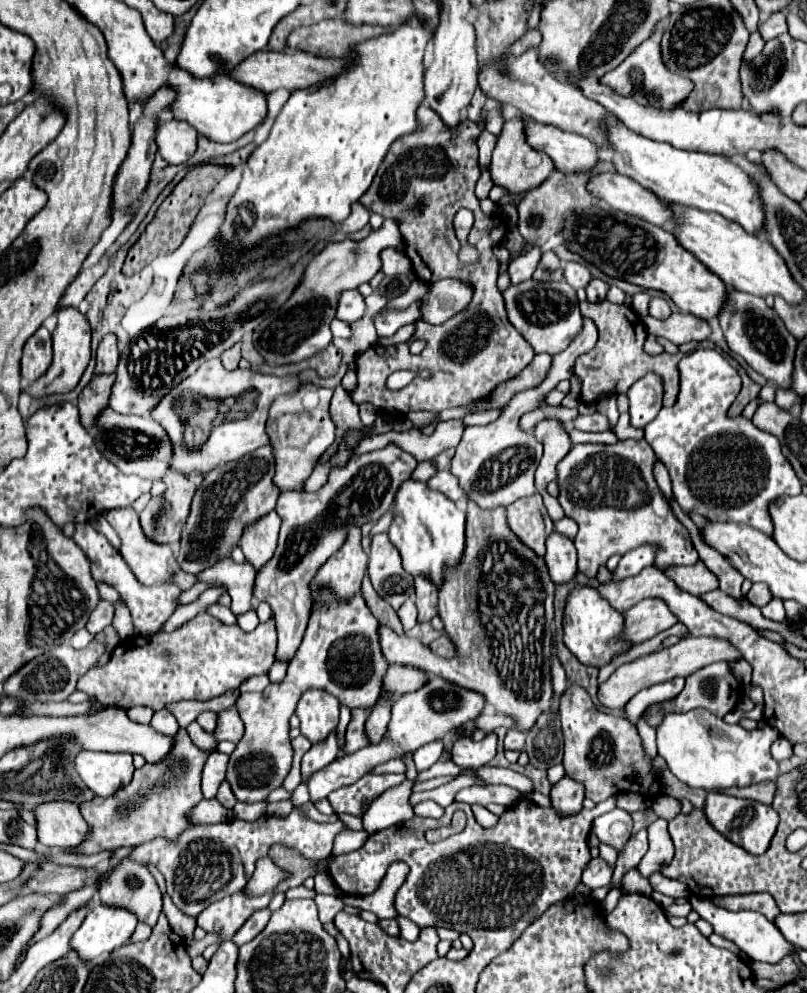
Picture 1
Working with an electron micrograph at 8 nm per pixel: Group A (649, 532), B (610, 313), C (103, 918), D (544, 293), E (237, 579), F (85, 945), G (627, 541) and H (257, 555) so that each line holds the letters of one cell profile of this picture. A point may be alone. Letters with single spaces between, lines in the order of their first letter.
A G
B
C F
D
E
H

